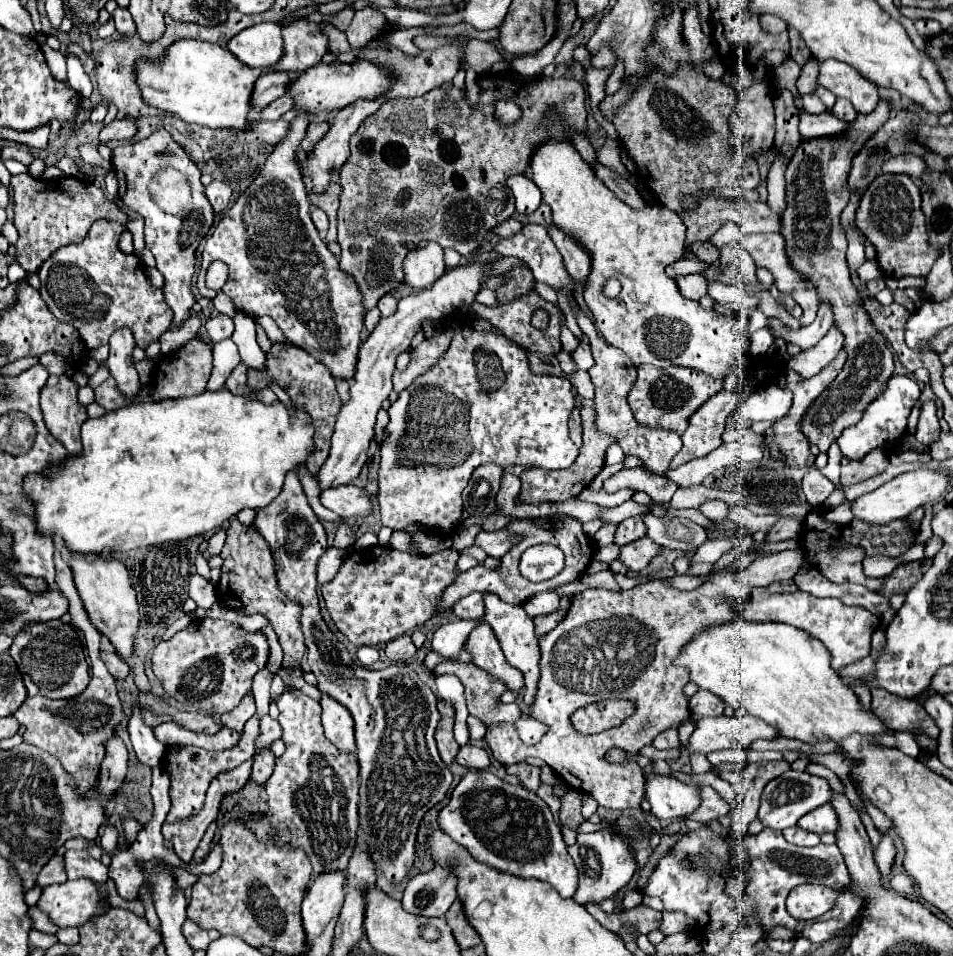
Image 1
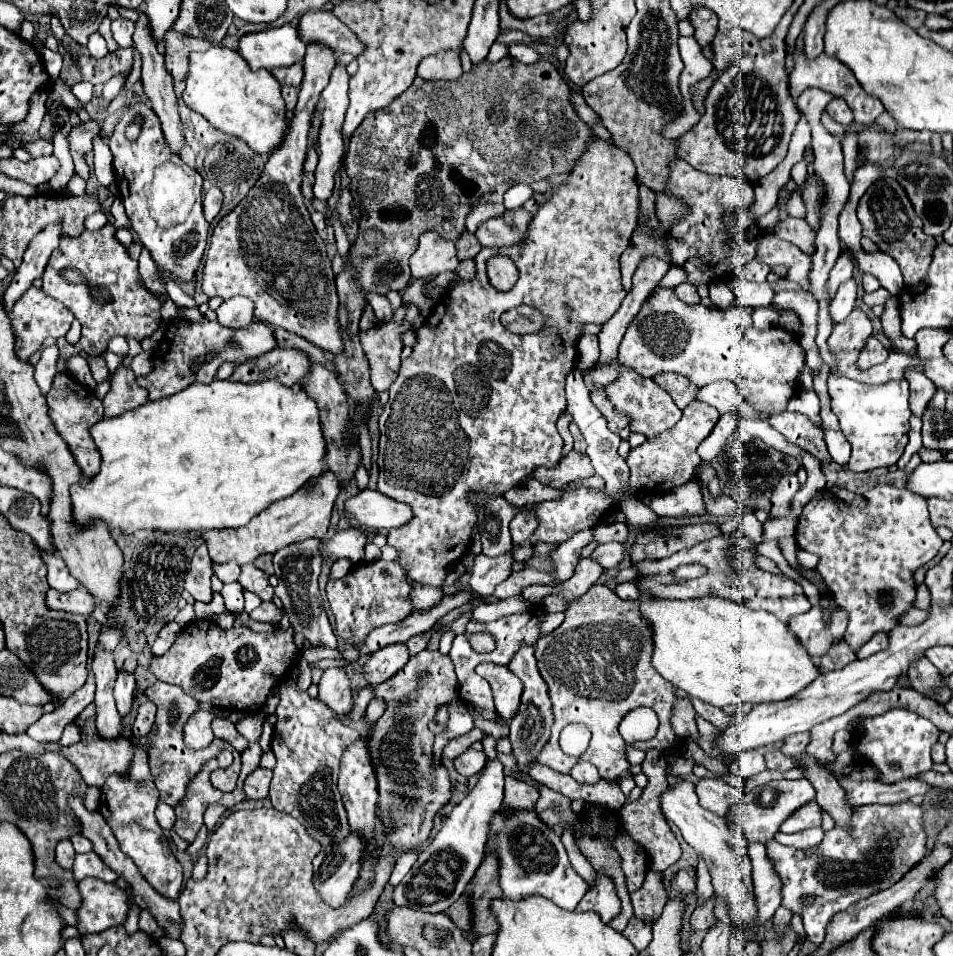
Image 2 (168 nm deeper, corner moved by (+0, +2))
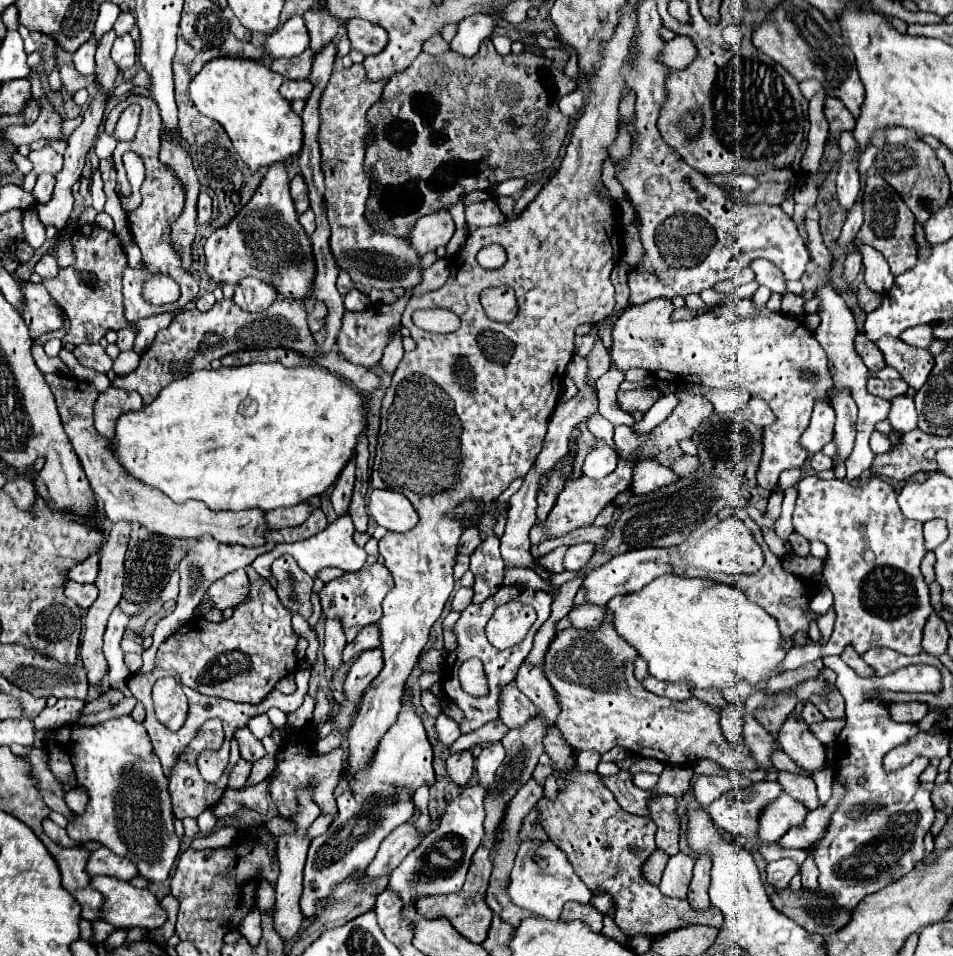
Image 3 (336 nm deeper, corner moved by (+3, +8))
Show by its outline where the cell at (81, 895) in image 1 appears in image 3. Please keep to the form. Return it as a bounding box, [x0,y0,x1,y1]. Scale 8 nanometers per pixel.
[92,876,166,930]

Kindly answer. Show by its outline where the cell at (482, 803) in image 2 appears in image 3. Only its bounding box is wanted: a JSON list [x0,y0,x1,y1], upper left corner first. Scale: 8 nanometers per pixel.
[388,742,506,904]

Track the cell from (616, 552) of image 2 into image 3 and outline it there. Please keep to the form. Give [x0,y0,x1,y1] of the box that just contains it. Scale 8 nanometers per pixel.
[564,544,594,572]

